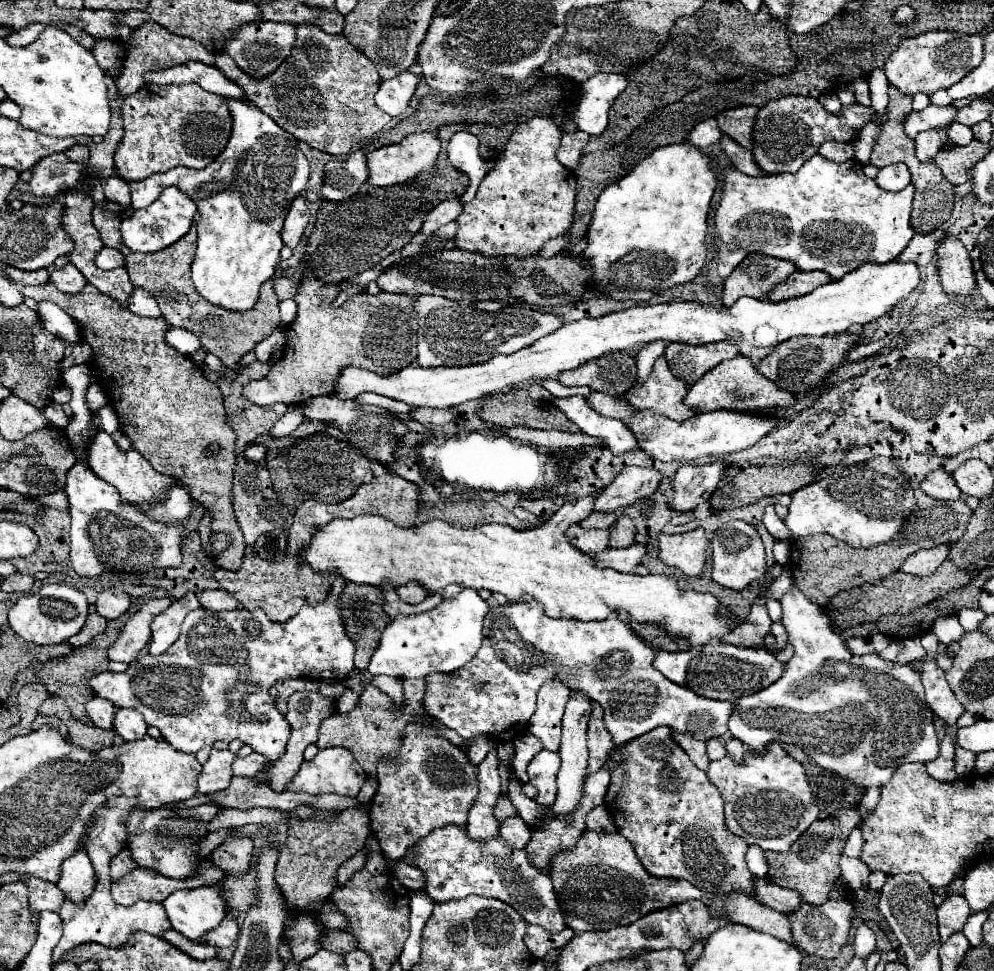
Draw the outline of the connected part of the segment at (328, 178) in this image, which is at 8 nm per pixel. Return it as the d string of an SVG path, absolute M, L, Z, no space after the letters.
M363 151L333 159L325 165L321 197L327 201L343 201L359 191L367 179L367 161Z

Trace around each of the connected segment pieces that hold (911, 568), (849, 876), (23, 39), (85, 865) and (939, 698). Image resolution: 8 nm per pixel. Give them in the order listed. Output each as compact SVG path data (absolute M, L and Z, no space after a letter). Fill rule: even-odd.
M939 545L929 551L917 551L905 559L901 571L915 577L929 577L947 559L947 553L949 545Z
M843 857L841 863L841 875L843 879L857 891L857 897L863 899L865 891L863 887L867 887L867 877L869 877L869 867L861 861L861 859L853 859L853 857Z
M33 23L31 27L25 27L25 29L17 31L17 33L7 35L5 41L7 41L9 45L13 45L13 47L25 47L25 45L33 43L33 41L39 37L39 33L41 33L43 29L45 29L45 25L41 25L41 23Z
M81 843L77 851L63 861L57 887L71 903L81 907L85 905L87 897L91 897L95 885L97 885L97 873L91 865L85 843Z
M927 631L921 636L921 644L927 656L921 671L921 683L925 687L925 699L935 715L939 715L947 725L955 723L959 715L963 715L963 705L955 699L943 671L937 667L935 653L938 646L936 635Z

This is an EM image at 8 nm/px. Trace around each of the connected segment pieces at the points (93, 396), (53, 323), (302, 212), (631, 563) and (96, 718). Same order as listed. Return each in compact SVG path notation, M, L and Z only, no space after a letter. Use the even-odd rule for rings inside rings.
M91 385L89 389L87 389L87 407L89 407L89 411L91 413L97 413L99 409L103 409L103 407L107 407L109 403L107 403L107 397L105 397L105 393L101 391L101 387L99 385Z
M47 301L39 303L37 313L39 313L41 325L43 325L49 333L57 335L59 339L63 339L63 341L67 341L67 343L77 343L77 341L81 339L81 337L79 337L79 327L77 327L77 323L75 323L61 307L57 307L55 303L47 303Z
M299 195L293 201L293 205L291 205L291 209L285 217L285 225L283 225L283 231L281 231L283 243L293 249L299 243L299 239L301 239L305 227L307 227L307 221L309 221L309 209L305 205L305 199Z
M635 543L625 549L607 549L601 553L595 553L593 557L597 559L597 567L609 567L621 573L635 573L635 569L641 565L643 557L647 555L647 545Z
M93 697L87 703L87 715L91 717L91 721L95 723L95 727L103 729L103 731L113 731L113 717L115 717L115 707L101 699L101 697Z

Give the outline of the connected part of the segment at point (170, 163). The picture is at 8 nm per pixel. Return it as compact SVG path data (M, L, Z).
M105 77L109 101L119 101L123 117L123 139L115 151L115 171L127 183L169 171L177 165L205 169L227 145L231 135L231 115L221 95L209 93L195 83L157 85L147 83L137 93L121 97L113 77Z

